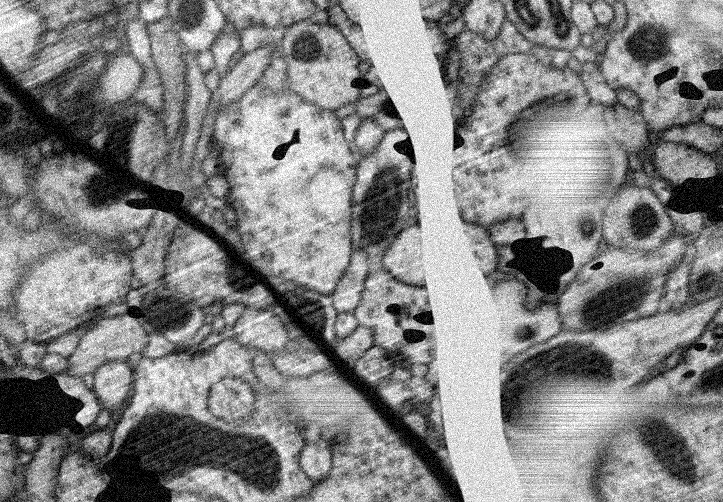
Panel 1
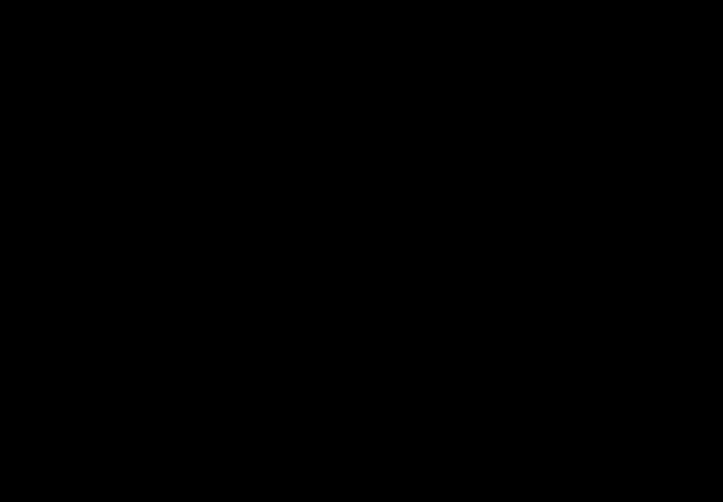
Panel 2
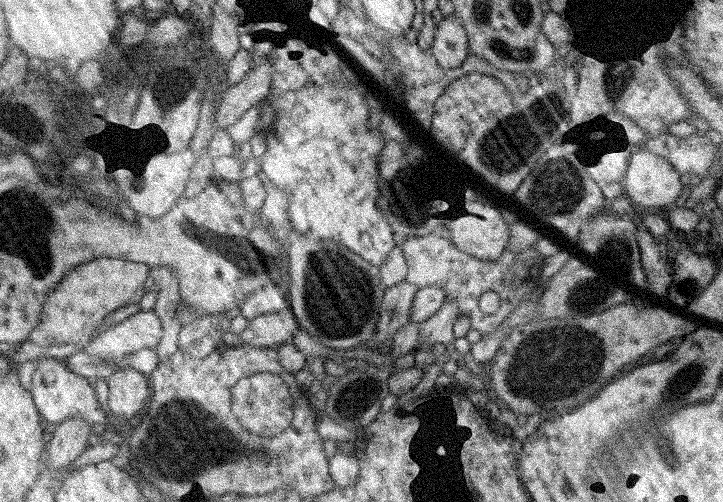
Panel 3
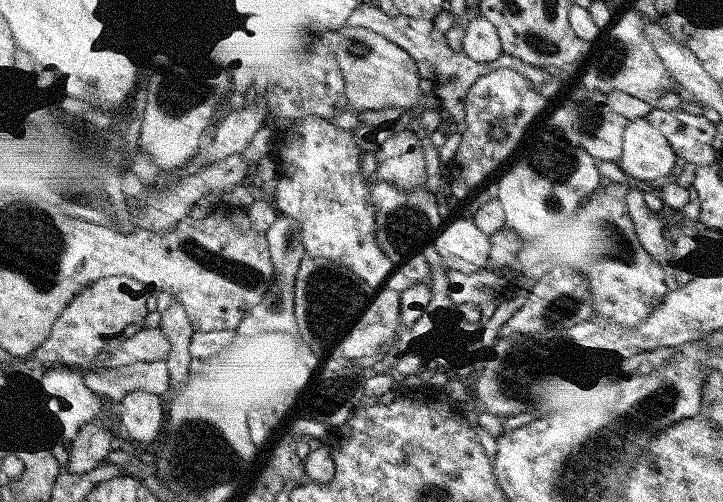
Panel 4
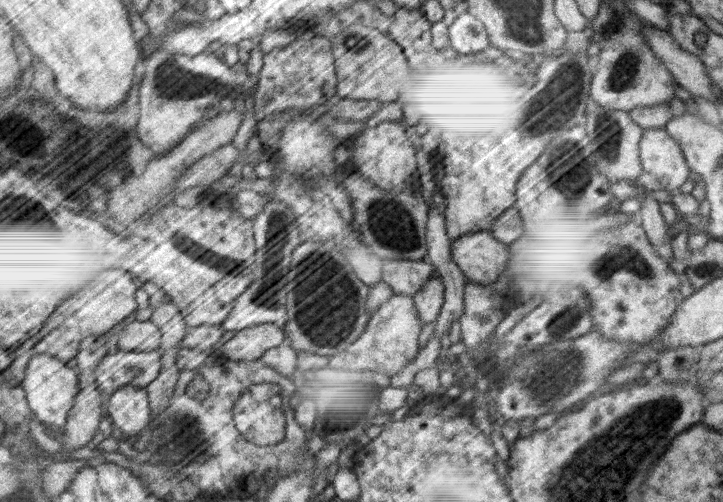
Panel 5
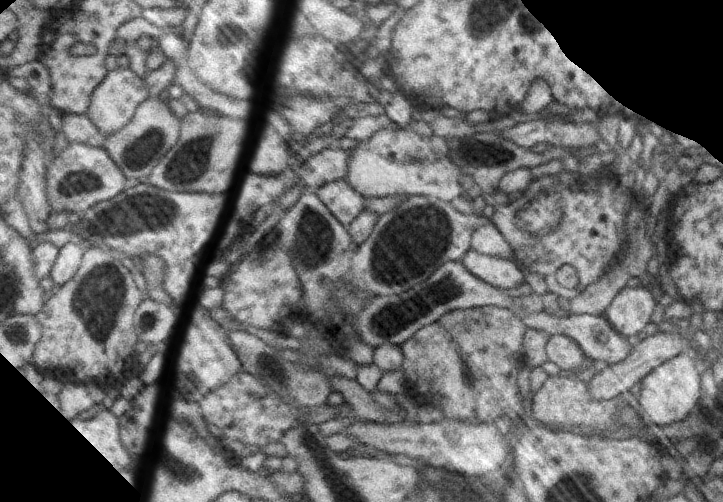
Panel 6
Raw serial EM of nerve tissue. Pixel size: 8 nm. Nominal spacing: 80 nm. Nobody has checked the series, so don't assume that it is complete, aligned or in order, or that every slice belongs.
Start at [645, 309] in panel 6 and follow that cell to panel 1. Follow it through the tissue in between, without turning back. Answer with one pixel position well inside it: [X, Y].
[112, 384]

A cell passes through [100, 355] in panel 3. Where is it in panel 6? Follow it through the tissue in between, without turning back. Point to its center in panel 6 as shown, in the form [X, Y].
[562, 350]

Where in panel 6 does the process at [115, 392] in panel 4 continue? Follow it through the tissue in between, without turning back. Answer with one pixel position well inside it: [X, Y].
[599, 339]

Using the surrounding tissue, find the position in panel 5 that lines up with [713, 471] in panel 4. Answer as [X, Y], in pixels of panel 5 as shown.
[717, 474]

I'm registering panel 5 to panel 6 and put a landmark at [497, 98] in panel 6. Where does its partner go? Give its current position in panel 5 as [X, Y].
[375, 459]

